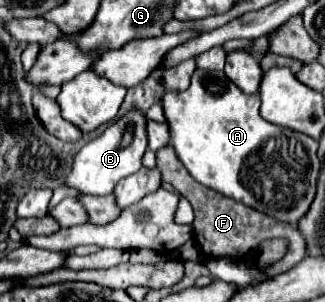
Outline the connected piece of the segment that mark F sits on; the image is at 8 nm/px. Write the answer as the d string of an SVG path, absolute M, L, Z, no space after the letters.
M171 145L159 149L157 153L157 169L161 171L163 181L167 181L169 185L175 187L177 193L181 193L193 207L195 211L195 221L193 221L193 237L199 243L203 255L207 257L231 257L231 259L245 259L251 253L257 251L257 247L267 241L267 239L287 239L287 253L281 261L263 267L263 273L269 277L275 277L279 273L289 271L291 267L295 267L303 257L305 257L305 241L301 237L301 233L297 231L297 225L289 225L289 223L281 223L275 221L251 207L245 207L241 203L235 203L231 199L225 199L221 195L217 195L215 191L211 191L209 187L203 187L201 183L195 183L195 179L191 179L191 175L185 171L183 163L179 163L179 157L175 155L175 149Z

